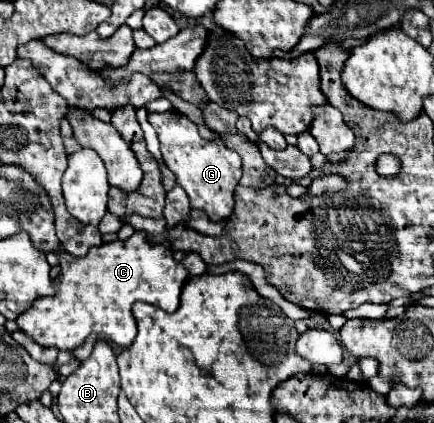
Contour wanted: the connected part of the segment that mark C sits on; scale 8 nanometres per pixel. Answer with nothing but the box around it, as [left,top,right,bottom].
[16,233,188,351]

